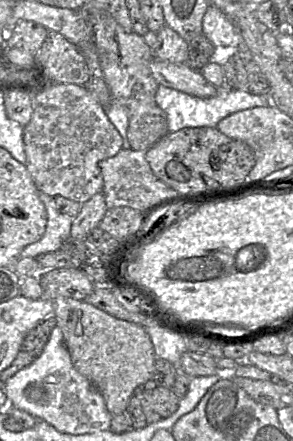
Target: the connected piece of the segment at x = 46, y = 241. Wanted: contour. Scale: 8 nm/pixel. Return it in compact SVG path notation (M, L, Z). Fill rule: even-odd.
M39 191L39 196L47 211L47 224L43 236L36 242L27 245L21 257L36 258L40 254L56 251L70 239L71 225L74 218L61 213L55 203L55 197Z

